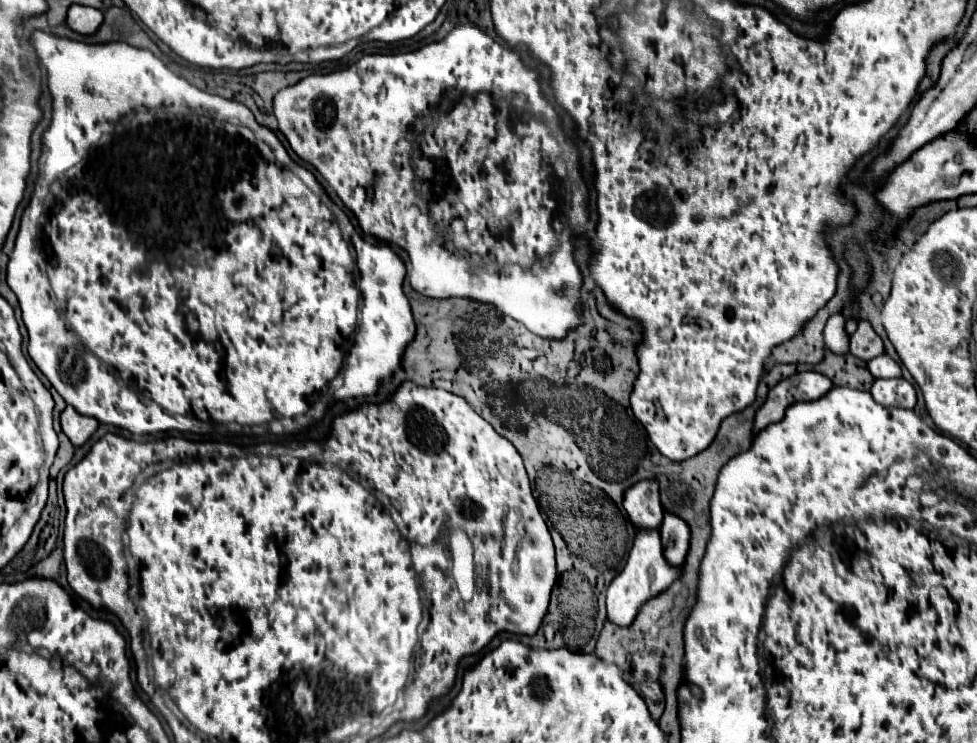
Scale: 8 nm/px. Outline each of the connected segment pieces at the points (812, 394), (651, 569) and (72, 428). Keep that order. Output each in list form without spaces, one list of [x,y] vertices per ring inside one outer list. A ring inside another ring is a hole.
[[[800,372],[782,380],[770,390],[764,406],[756,412],[754,436],[762,432],[766,426],[780,422],[790,404],[822,398],[830,388],[832,388],[832,382],[818,372]]]
[[[638,530],[624,570],[608,586],[608,598],[606,598],[608,620],[612,624],[616,624],[616,626],[628,628],[636,620],[640,608],[650,598],[664,592],[680,576],[680,572],[682,572],[682,568],[672,568],[672,566],[668,566],[664,562],[662,544],[660,544],[660,532],[658,530]]]
[[[66,406],[66,410],[62,412],[62,430],[64,434],[70,438],[70,442],[74,446],[82,446],[98,428],[98,420],[92,416],[84,416],[80,412],[76,412],[72,406]]]

